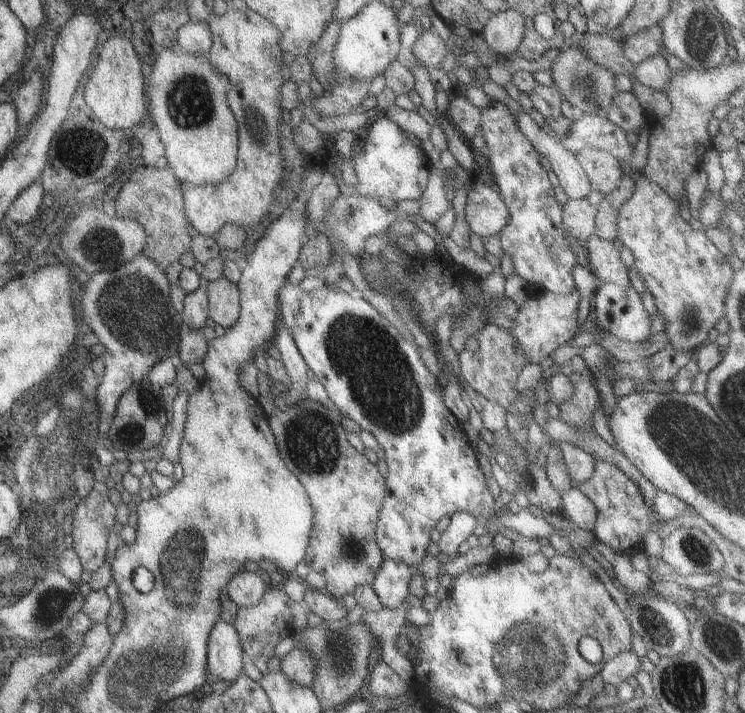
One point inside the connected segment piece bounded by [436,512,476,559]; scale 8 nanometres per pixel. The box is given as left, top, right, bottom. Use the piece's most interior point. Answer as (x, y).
(461, 524)

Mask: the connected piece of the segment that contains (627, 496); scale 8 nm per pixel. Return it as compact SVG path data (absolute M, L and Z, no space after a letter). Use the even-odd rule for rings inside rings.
M599 458L593 459L593 466L593 472L587 480L577 484L577 490L589 498L589 502L595 509L596 516L591 530L594 538L621 554L633 555L642 551L642 537L647 532L662 534L666 529L653 524L653 516L651 516L647 504L643 502L639 488L633 482L629 482L629 478L617 470L617 467L603 462Z

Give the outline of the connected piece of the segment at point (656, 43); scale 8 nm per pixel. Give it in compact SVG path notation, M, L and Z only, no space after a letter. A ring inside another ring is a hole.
M659 24L625 36L620 42L620 47L623 56L634 65L643 62L645 58L649 58L649 56L653 56L657 52L663 53Z

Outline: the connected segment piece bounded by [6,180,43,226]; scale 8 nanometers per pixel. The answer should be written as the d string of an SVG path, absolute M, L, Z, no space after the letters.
M35 180L15 196L15 200L11 202L11 206L6 212L7 216L15 225L29 224L39 214L41 198L43 198L43 188L39 186L39 181Z

